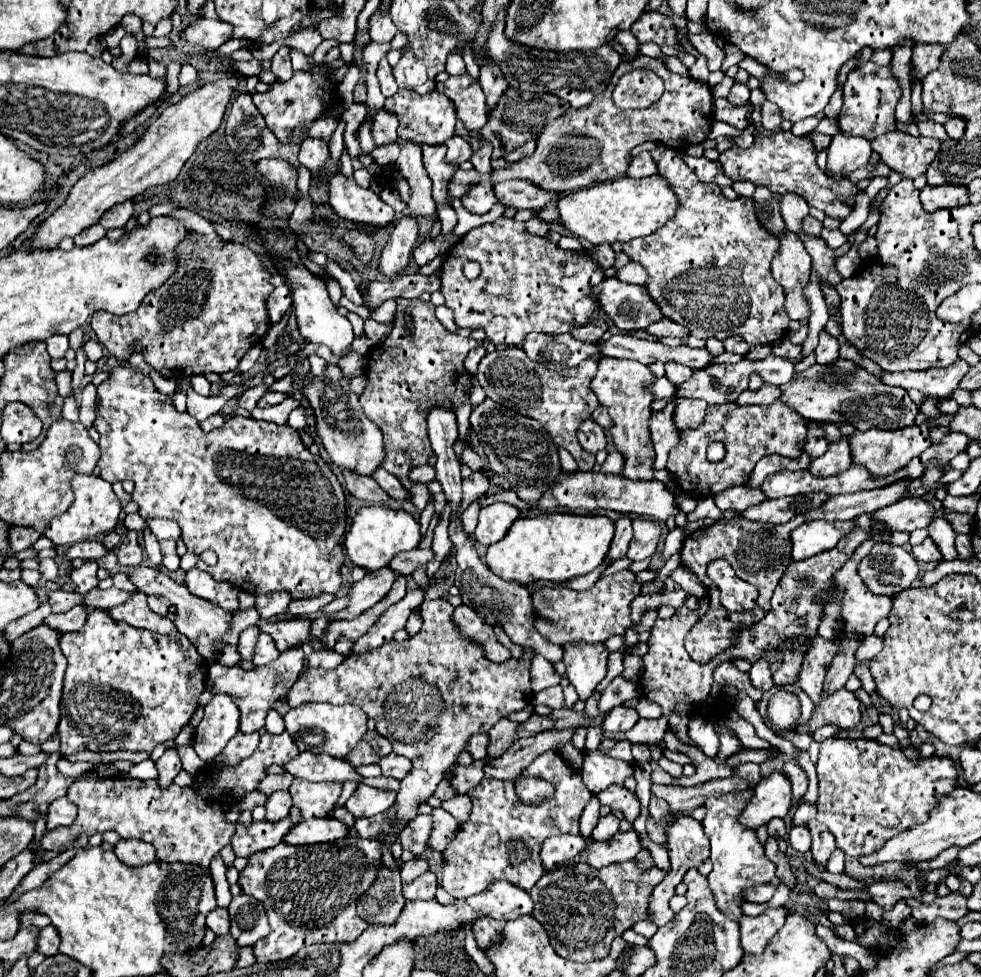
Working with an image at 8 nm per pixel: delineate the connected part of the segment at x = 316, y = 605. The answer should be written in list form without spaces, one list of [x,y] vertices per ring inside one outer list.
[[[323,593],[317,597],[307,597],[307,599],[299,599],[299,601],[291,601],[289,603],[289,613],[299,617],[299,615],[311,615],[311,613],[319,613],[325,605],[329,605],[335,599],[335,595],[331,593]]]

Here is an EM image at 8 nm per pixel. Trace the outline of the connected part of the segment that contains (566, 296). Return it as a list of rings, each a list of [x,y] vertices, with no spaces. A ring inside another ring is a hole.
[[[499,217],[495,223],[485,223],[471,229],[449,249],[449,255],[441,267],[441,293],[445,297],[445,305],[455,311],[457,327],[483,329],[493,345],[513,343],[519,347],[529,333],[557,335],[583,327],[599,307],[599,301],[593,299],[593,287],[599,285],[603,279],[603,269],[591,257],[579,255],[575,251],[565,251],[547,237],[531,235],[521,221]],[[467,261],[475,261],[481,265],[481,273],[477,279],[469,281],[463,275],[463,265]]]

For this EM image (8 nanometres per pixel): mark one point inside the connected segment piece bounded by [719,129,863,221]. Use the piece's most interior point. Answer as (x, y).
(783, 163)

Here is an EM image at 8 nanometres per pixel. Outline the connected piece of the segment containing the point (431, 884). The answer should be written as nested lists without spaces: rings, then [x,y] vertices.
[[[427,871],[423,873],[419,879],[415,879],[413,883],[403,887],[403,895],[405,899],[435,899],[435,891],[437,891],[437,877],[435,873]]]

